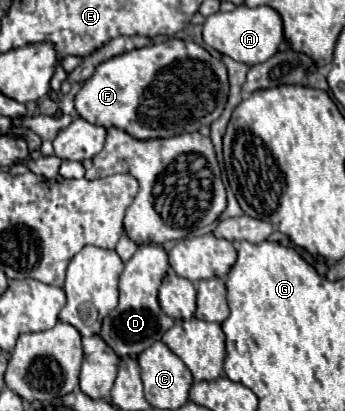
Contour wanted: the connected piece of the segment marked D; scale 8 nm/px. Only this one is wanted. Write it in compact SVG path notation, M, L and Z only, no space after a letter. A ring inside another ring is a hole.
M144 244L136 250L136 254L126 262L124 272L120 274L120 302L118 306L104 318L100 336L104 342L120 356L138 356L142 350L150 348L154 342L162 340L164 332L172 328L174 320L166 316L158 304L158 288L162 278L166 276L170 264L168 254L158 244Z

